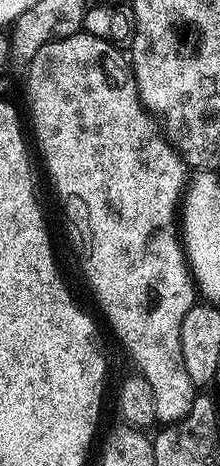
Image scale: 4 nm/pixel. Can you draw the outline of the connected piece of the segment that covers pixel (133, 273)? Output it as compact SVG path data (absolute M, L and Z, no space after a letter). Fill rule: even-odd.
M84 31L41 46L41 50L37 50L37 54L26 65L27 99L25 108L28 113L35 108L34 112L29 114L29 128L30 131L31 128L35 131L36 146L34 144L34 147L37 149L38 155L41 157L44 152L47 152L41 160L47 166L48 174L55 179L54 191L56 193L68 192L71 196L75 196L75 192L79 192L79 196L83 196L83 200L87 200L87 208L91 212L91 232L95 232L95 256L91 256L91 264L87 264L87 269L81 273L82 279L87 280L88 286L91 287L98 311L107 310L107 315L111 316L111 323L115 325L119 336L127 342L127 347L131 348L136 360L139 360L138 375L147 379L153 390L156 421L169 425L189 414L189 406L193 406L197 395L197 385L191 381L189 373L185 371L185 358L181 358L181 322L185 318L185 314L189 314L191 307L197 303L197 285L191 275L185 249L181 243L181 232L177 227L177 213L180 211L181 197L184 195L185 185L189 180L189 169L183 163L182 156L175 151L171 141L161 131L156 117L143 107L139 97L139 87L135 81L135 71L131 69L128 57L124 53L122 56L119 52L122 51L116 45Z

